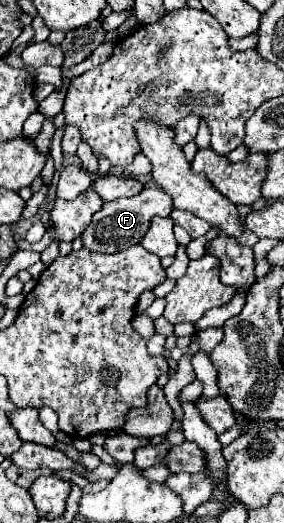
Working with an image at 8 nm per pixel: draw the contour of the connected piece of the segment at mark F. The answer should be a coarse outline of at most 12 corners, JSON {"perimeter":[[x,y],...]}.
{"perimeter":[[161,188],[105,202],[81,236],[101,254],[141,242],[153,216],[169,216]]}

